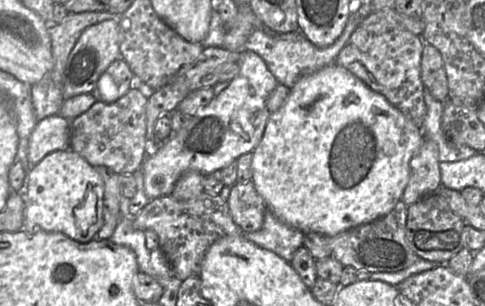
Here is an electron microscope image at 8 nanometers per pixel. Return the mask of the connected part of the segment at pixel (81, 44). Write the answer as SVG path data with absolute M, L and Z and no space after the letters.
M118 18L104 20L86 28L66 62L62 87L64 99L94 92L100 76L117 58L120 58Z

